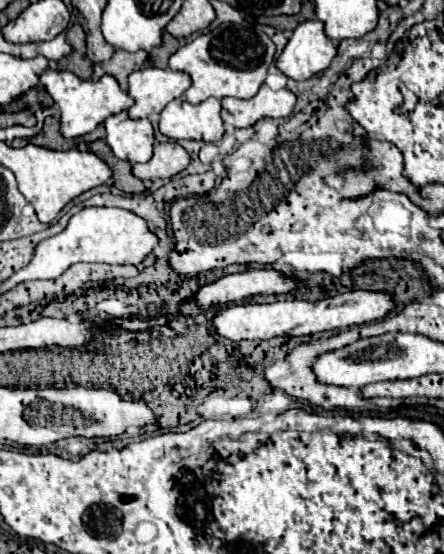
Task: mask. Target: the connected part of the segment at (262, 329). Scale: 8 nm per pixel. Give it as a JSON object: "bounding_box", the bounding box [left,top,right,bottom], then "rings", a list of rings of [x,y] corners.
{"bounding_box":[212,290,396,340],"rings":[[[350,290],[344,294],[328,296],[318,302],[308,300],[276,300],[270,304],[238,304],[224,308],[212,322],[220,336],[240,340],[270,340],[274,336],[310,336],[324,330],[348,328],[354,324],[368,324],[386,318],[396,308],[394,296],[384,290]]]}

